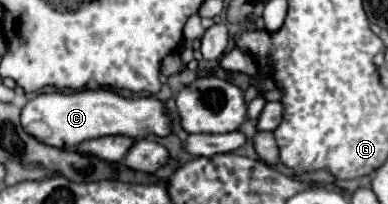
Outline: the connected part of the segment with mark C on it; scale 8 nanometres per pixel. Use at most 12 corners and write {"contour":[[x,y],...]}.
{"contour":[[36,95],[20,123],[58,149],[172,131],[156,97]]}

